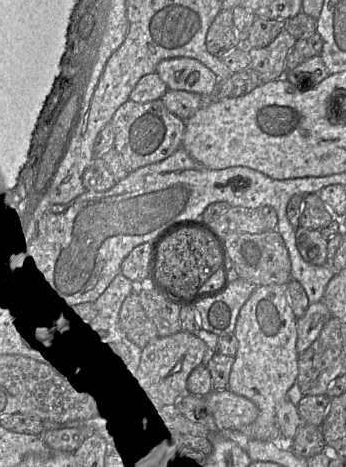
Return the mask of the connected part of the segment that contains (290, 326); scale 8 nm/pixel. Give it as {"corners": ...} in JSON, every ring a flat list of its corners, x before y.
{"corners":[[286,285,259,286,254,290,237,317,233,332,236,339,234,363,228,382,219,394,229,400,251,402,257,407,258,416,242,431,225,430,210,435,230,440,244,451,250,440,271,441,281,450,290,451,293,439,281,436,275,416,298,374,297,320,287,296]]}

